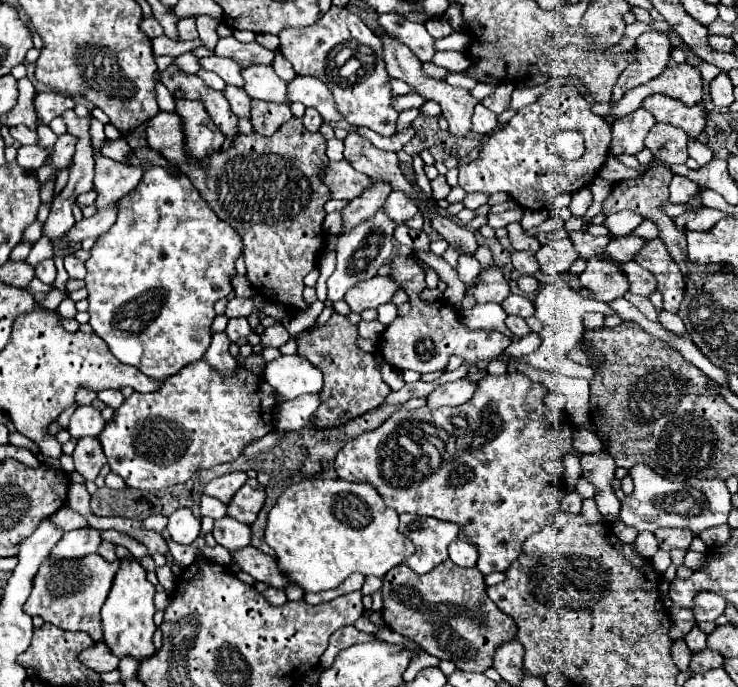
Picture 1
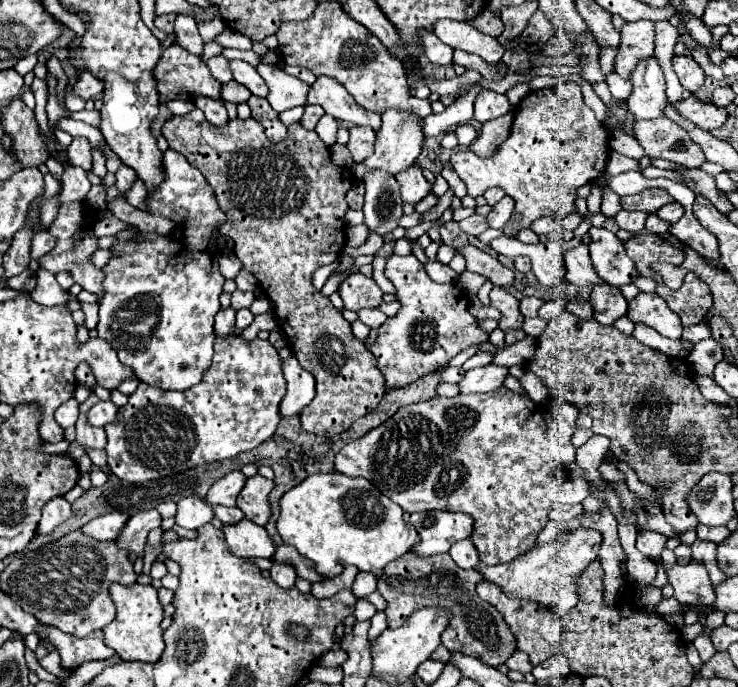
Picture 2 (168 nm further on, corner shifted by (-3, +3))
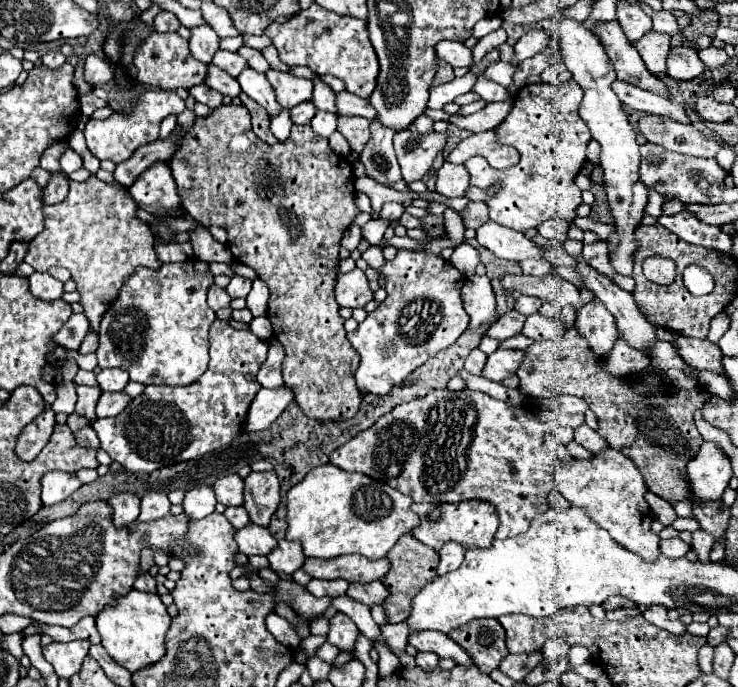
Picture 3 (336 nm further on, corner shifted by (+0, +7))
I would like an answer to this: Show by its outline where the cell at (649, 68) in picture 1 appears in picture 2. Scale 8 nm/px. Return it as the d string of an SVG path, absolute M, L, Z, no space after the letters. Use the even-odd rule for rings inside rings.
M639 20L639 22L629 22L621 28L621 48L615 56L615 72L629 80L633 74L633 68L655 52L655 32L653 32L653 22L649 20Z

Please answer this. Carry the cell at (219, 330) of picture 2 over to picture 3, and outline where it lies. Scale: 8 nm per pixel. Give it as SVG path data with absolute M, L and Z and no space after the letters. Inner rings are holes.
M216 284L210 286L210 292L208 292L208 304L212 310L218 310L218 308L228 308L230 306L230 296L224 288L218 288Z

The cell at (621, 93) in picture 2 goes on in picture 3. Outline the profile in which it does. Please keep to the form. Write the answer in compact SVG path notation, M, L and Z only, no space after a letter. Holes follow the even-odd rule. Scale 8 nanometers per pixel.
M616 80L612 84L612 90L618 94L618 98L622 100L622 104L634 108L634 110L642 110L648 114L658 114L658 116L666 116L672 120L678 120L682 124L690 122L690 118L686 116L684 108L668 98L662 96L654 96L654 92L642 90L634 84L626 84L624 80Z

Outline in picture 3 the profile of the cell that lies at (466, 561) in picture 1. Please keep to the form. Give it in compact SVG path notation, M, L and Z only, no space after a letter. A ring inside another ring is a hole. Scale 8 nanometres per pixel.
M448 542L438 554L440 554L440 562L438 562L436 572L438 572L438 574L446 574L446 572L450 572L450 570L456 570L456 568L462 564L464 548L462 548L460 544Z

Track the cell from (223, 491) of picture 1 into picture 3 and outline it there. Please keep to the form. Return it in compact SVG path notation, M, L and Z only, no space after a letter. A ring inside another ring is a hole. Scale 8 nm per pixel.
M228 474L214 482L214 492L224 506L242 506L244 502L244 480L238 474Z

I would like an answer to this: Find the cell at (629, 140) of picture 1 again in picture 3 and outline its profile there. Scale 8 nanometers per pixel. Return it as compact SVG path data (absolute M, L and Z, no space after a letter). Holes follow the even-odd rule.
M648 32L648 36L642 36L642 40L634 42L636 50L640 52L646 68L660 76L666 74L666 56L670 52L670 34L662 34L662 32Z

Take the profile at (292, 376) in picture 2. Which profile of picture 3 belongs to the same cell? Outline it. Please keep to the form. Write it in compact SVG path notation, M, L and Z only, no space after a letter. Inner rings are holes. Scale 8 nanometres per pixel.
M288 386L278 390L260 390L250 404L250 412L246 414L246 430L256 432L268 428L292 400L294 392Z

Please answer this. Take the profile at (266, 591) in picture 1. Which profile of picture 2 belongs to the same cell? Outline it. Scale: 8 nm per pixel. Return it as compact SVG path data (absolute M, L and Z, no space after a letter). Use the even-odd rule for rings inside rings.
M273 564L273 568L271 568L271 578L275 580L275 584L279 586L279 588L293 588L293 584L295 584L295 578L297 578L297 574L295 574L295 570L293 568L289 568L287 564Z

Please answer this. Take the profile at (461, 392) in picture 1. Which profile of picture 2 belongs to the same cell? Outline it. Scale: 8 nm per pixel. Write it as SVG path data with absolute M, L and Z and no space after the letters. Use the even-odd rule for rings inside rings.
M493 364L467 370L465 376L463 376L463 380L459 382L459 390L461 390L461 394L493 392L493 390L497 390L503 384L507 372L509 372L507 368L493 366Z

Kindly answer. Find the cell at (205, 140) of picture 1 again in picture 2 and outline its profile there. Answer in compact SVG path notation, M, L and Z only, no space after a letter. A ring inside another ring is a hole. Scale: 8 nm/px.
M199 96L199 98L195 98L195 106L199 110L203 110L209 124L213 124L213 126L225 126L227 124L227 110L223 106L223 100Z

